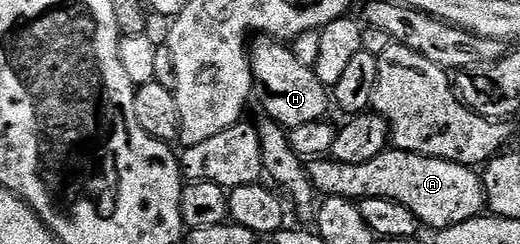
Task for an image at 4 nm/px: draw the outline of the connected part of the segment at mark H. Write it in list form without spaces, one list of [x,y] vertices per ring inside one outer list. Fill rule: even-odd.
[[[262,34],[256,35],[254,39],[250,41],[249,44],[249,55],[251,58],[251,76],[255,80],[255,88],[258,91],[263,91],[263,108],[268,117],[270,119],[276,120],[284,130],[290,130],[296,128],[297,126],[305,126],[305,122],[317,122],[318,120],[324,119],[328,114],[327,111],[332,110],[333,108],[333,100],[332,97],[329,95],[329,88],[328,85],[323,84],[320,82],[319,77],[315,74],[314,68],[307,68],[303,63],[299,61],[298,58],[295,57],[294,51],[286,43],[280,42],[272,37],[264,36]]]

